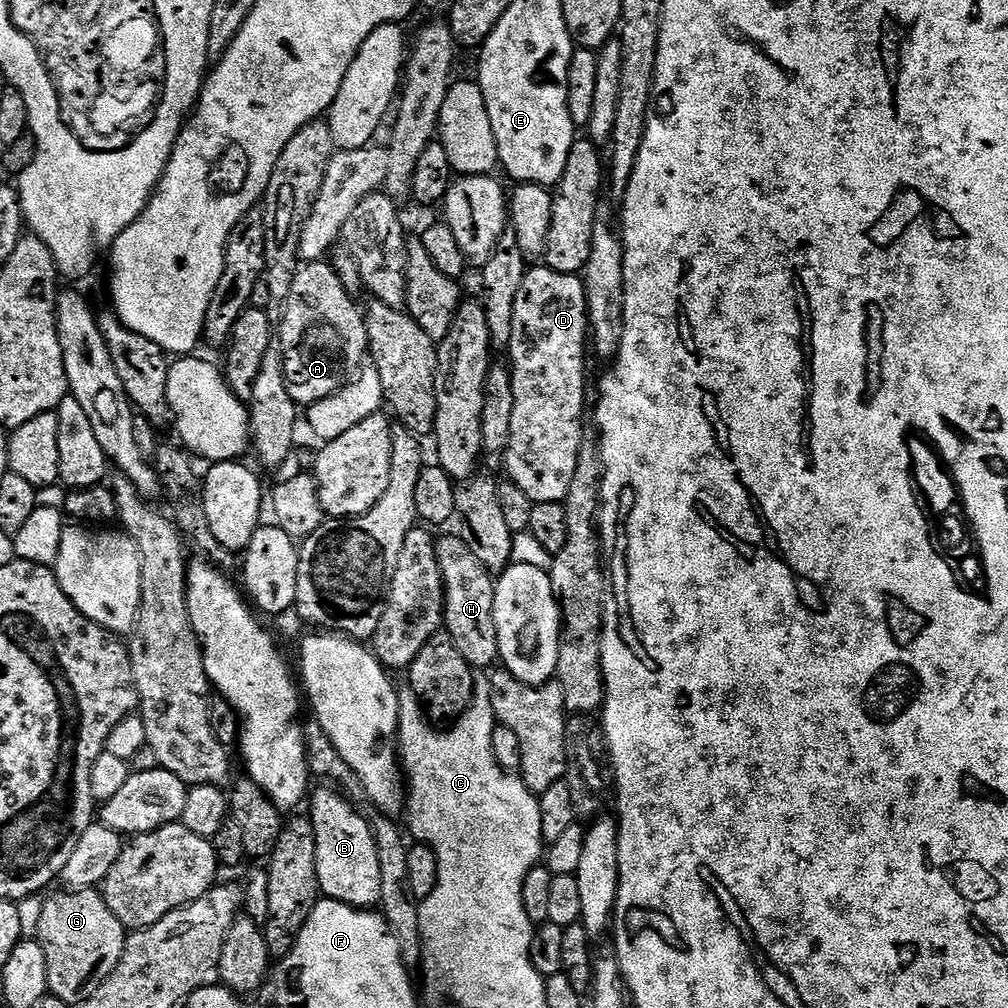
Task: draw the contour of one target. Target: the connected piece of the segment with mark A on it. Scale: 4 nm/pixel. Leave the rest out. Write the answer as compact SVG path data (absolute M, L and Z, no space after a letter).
M308 262L303 266L297 267L296 277L294 278L294 286L290 286L290 294L284 299L282 311L284 313L278 318L278 347L280 353L284 356L284 377L288 383L290 390L290 398L297 406L307 406L314 402L322 402L322 398L330 398L338 389L344 387L348 383L350 377L365 363L368 356L368 331L364 326L364 315L362 308L355 304L353 293L347 292L342 286L340 276L336 272L335 267L328 262Z

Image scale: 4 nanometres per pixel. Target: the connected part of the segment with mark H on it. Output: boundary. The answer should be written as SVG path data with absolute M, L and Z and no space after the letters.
M459 535L439 537L436 540L436 557L444 579L444 628L449 632L450 642L473 669L491 669L491 664L497 663L500 654L494 630L496 586L493 573L480 565L468 543Z

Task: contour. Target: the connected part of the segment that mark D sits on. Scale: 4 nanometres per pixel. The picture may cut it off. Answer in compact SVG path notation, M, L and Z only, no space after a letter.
M532 266L527 269L522 278L522 286L518 289L518 298L514 298L514 322L510 330L510 342L506 349L506 355L512 359L510 371L512 373L512 385L514 386L514 415L510 417L510 442L504 455L503 471L508 472L507 479L526 494L533 504L542 502L554 502L559 504L566 498L570 490L570 481L574 479L574 470L578 470L578 454L580 442L585 439L584 432L584 344L589 343L590 329L588 326L588 303L584 294L584 281L579 275L571 276L550 270L547 266Z

